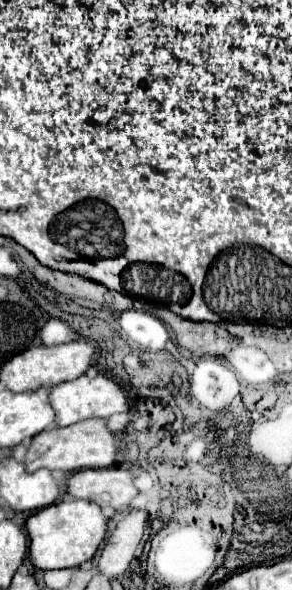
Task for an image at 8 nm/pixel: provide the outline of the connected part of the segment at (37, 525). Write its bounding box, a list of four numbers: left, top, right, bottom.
[25,499,109,571]

